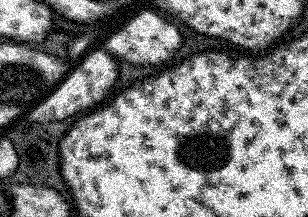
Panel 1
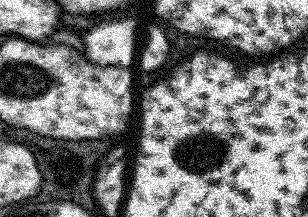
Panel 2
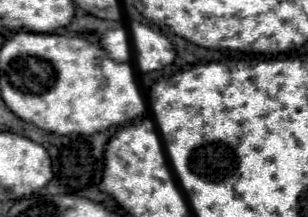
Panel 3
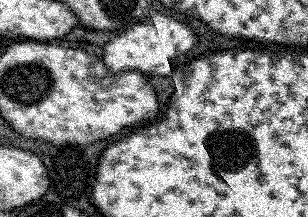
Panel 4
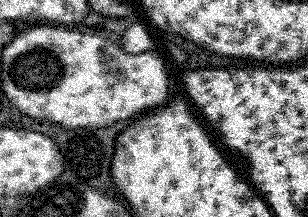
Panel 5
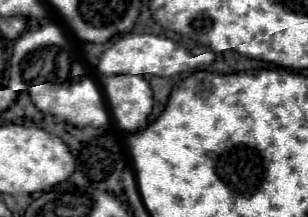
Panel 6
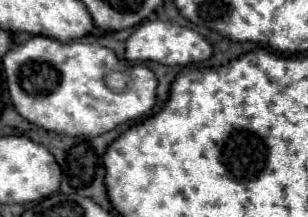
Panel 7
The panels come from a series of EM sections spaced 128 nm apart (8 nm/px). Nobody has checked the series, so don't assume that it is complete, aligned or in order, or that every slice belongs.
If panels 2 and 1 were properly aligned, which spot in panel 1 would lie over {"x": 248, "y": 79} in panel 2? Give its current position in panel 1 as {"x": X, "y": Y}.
{"x": 245, "y": 67}

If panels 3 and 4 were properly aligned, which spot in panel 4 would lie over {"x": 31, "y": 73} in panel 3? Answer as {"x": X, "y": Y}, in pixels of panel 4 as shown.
{"x": 22, "y": 83}

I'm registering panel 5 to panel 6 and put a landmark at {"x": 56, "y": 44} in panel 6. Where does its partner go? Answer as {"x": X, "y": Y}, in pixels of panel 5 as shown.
{"x": 47, "y": 49}

